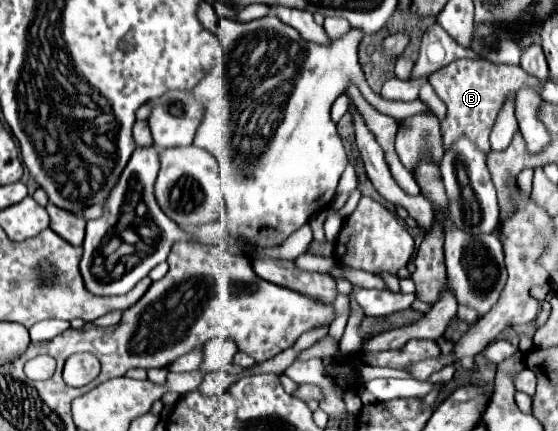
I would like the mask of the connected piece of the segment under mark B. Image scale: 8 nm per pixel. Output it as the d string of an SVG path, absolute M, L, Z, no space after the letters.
M458 59L450 65L438 69L428 77L436 95L446 103L448 113L440 121L440 131L444 139L444 149L448 151L460 137L470 139L482 153L490 151L490 131L492 125L510 95L516 95L522 87L530 87L540 95L542 81L528 75L520 65L494 65L484 63L484 59Z

